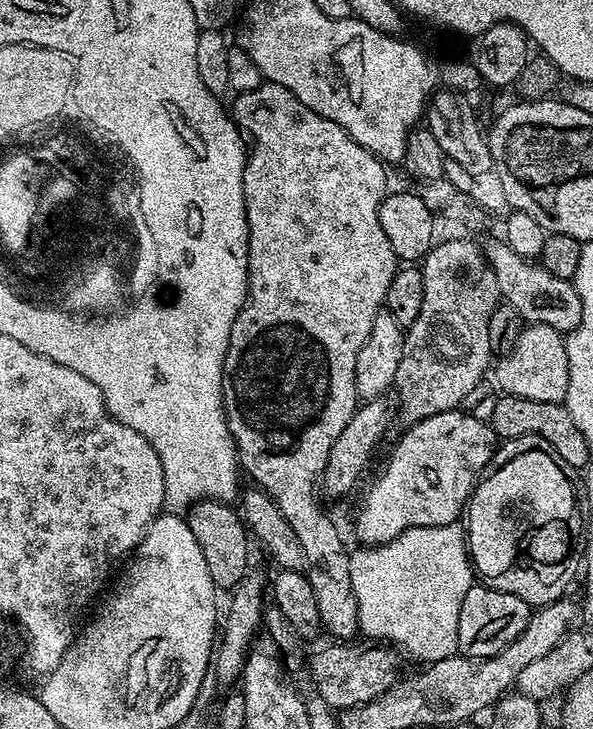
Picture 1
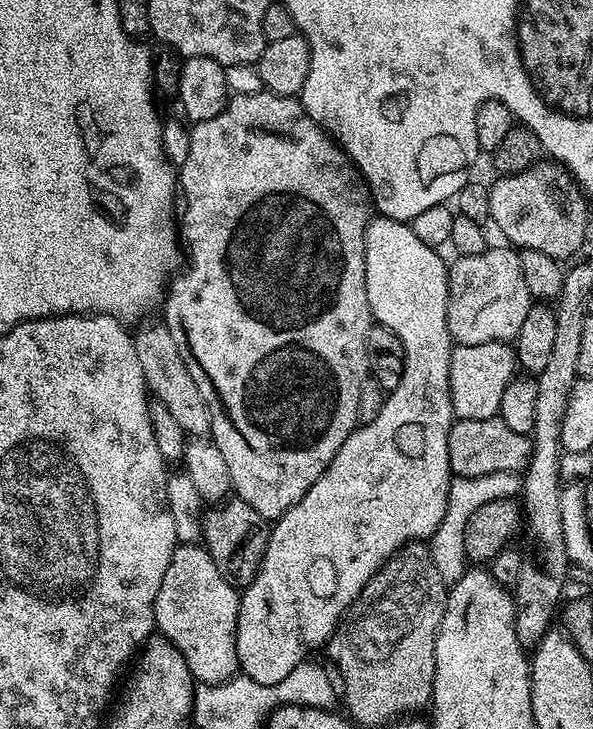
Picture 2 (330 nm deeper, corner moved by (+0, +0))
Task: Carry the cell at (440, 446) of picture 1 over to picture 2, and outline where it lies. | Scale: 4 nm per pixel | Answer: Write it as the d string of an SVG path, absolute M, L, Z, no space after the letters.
M377 215L375 218L368 221L368 228L364 231L364 253L366 254L366 298L370 302L370 310L372 311L372 319L377 324L383 324L384 327L389 328L402 342L402 350L404 351L404 369L402 370L402 382L396 387L393 392L387 393L384 398L384 405L382 410L378 410L378 418L374 418L374 422L369 424L360 424L350 434L350 438L346 438L346 442L342 442L342 450L338 450L338 454L334 454L334 462L330 467L324 471L322 478L318 478L318 482L314 482L314 486L310 486L310 490L306 490L306 494L294 506L290 506L290 510L286 510L286 514L279 516L277 520L271 525L268 534L268 545L264 551L264 557L260 563L260 569L256 577L246 585L243 589L240 598L240 609L238 610L238 622L236 623L236 649L238 650L238 662L240 663L239 671L243 675L248 676L254 682L259 684L277 684L282 682L282 678L286 678L290 674L290 670L294 670L294 666L305 663L308 648L320 648L329 643L332 639L332 633L336 631L336 625L340 623L345 612L352 603L358 598L358 594L366 586L366 582L370 582L372 575L377 572L387 560L391 560L393 556L399 553L400 549L409 542L424 542L436 533L438 526L442 522L442 518L448 509L448 491L453 482L452 467L450 466L450 450L448 449L448 435L454 423L454 413L452 410L452 387L450 386L450 366L452 365L452 350L454 341L450 330L448 329L448 269L449 265L444 264L444 260L439 255L441 254L437 249L426 246L426 242L422 242L422 238L418 238L418 234L414 234L411 223L403 220L391 220L389 216Z

